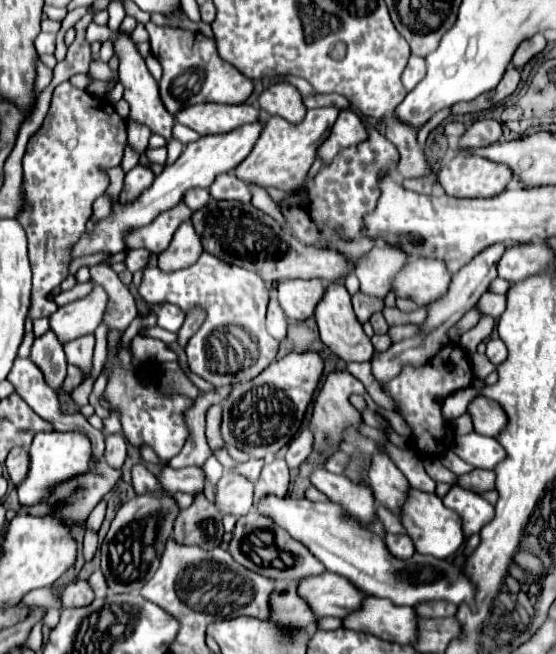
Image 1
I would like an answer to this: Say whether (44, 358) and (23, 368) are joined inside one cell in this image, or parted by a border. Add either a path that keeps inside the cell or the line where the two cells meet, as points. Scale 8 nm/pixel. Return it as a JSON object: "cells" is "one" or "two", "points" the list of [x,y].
{"cells":"two","points":[[29,357],[40,368],[40,371],[42,371],[43,376],[46,378],[46,383],[50,385],[52,389],[59,390]]}

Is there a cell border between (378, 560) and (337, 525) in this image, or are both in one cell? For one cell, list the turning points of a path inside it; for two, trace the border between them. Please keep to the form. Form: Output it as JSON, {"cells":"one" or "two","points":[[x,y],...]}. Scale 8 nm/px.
{"cells":"one","points":[[360,540]]}

